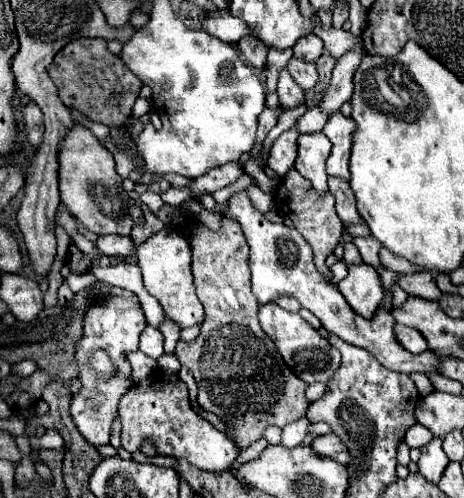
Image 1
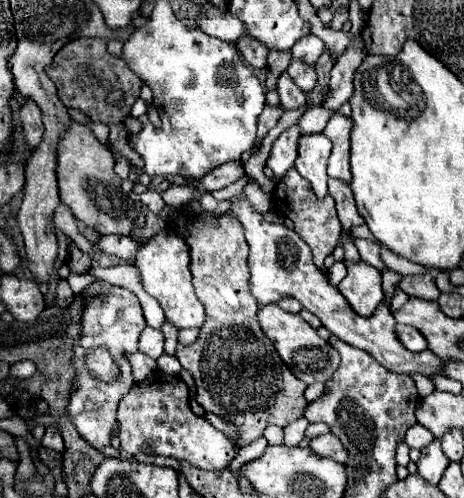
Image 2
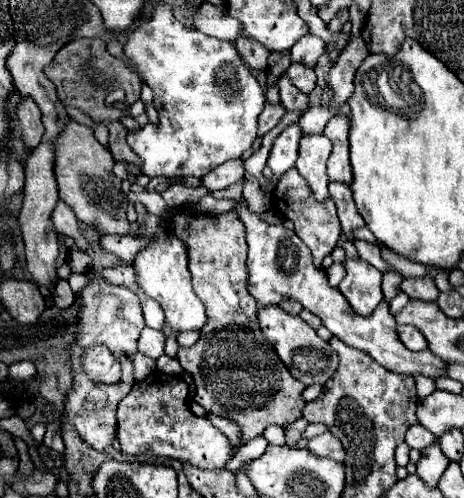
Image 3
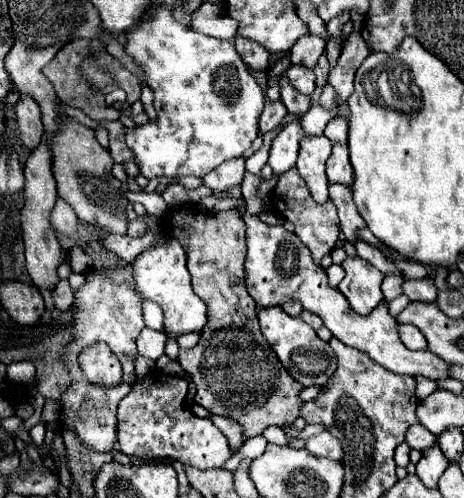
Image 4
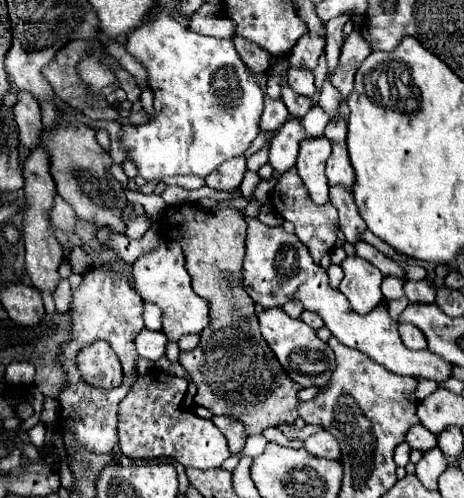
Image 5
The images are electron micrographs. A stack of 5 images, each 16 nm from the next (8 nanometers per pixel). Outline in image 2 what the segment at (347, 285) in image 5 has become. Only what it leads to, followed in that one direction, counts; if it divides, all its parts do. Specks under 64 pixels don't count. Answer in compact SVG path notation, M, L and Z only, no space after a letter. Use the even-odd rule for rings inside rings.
M364 260L358 262L344 262L346 264L346 278L338 284L338 290L348 300L352 310L360 316L370 316L376 306L384 300L382 294L382 274L374 266Z

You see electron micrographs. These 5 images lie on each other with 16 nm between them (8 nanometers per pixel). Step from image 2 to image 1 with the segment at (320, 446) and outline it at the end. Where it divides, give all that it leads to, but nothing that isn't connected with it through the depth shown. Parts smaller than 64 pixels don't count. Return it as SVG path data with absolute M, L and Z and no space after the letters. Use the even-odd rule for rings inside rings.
M324 434L324 436L314 438L312 448L318 450L320 456L328 456L340 464L348 462L348 448L340 442L340 438L336 434Z

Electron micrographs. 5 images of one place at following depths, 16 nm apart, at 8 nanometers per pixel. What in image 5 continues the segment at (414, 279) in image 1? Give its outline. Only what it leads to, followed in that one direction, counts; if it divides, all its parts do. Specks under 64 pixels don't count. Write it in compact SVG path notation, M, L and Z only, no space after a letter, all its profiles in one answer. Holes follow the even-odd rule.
M406 280L404 282L404 294L406 294L410 304L430 304L430 302L434 302L434 290L426 280L422 280L422 282Z

